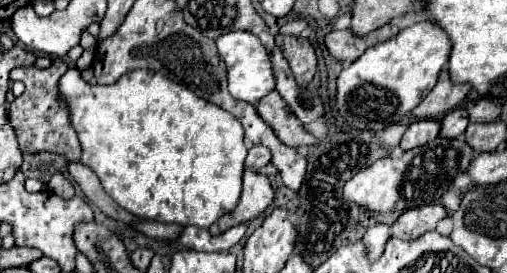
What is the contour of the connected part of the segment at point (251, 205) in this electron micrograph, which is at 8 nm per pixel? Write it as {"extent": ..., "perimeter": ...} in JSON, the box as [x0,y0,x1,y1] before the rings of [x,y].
{"extent":[209,168,273,236],"perimeter":[[[249,168],[243,174],[243,192],[239,198],[239,204],[233,212],[221,216],[215,224],[209,226],[209,232],[213,236],[237,226],[237,224],[247,224],[261,216],[269,206],[273,204],[273,188],[267,180],[265,174],[251,172]]]}

